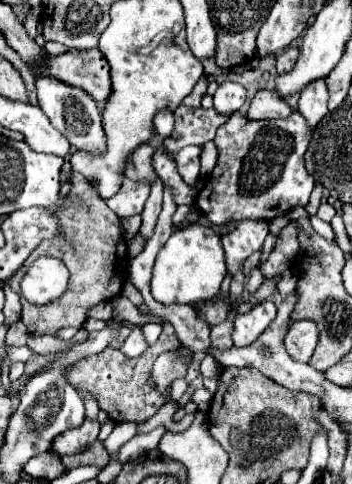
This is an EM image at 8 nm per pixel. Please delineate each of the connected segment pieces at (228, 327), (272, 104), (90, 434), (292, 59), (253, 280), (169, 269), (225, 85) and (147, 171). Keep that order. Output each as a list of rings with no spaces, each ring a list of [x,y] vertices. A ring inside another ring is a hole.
[[[232,318],[226,322],[220,322],[216,326],[212,326],[212,344],[216,348],[232,348]]]
[[[258,90],[256,96],[250,102],[248,118],[250,120],[272,120],[272,118],[284,118],[290,116],[294,108],[290,108],[280,96],[276,96],[274,90]]]
[[[84,418],[84,424],[56,436],[54,440],[54,452],[56,454],[74,454],[74,452],[80,452],[84,448],[88,448],[96,438],[98,438],[98,432],[100,432],[100,422],[98,420],[90,420],[90,418]]]
[[[288,48],[280,58],[276,58],[278,60],[278,64],[276,64],[278,74],[282,76],[284,72],[290,72],[296,64],[296,58],[298,58],[298,48]]]
[[[254,266],[254,268],[250,270],[250,278],[248,278],[248,282],[246,282],[246,290],[250,292],[250,294],[254,294],[254,292],[260,288],[262,282],[264,282],[262,272],[260,272],[258,266]]]
[[[190,224],[188,228],[176,230],[160,250],[154,264],[152,296],[162,304],[204,302],[220,292],[224,276],[226,276],[226,262],[220,236],[208,226]]]
[[[224,80],[224,82],[220,82],[220,86],[214,94],[214,108],[218,112],[224,112],[226,116],[230,116],[240,110],[244,100],[246,100],[246,90],[238,82]]]
[[[150,144],[138,146],[128,158],[124,174],[128,178],[132,178],[132,180],[148,180],[148,182],[152,182],[156,178],[156,172],[152,170],[152,164],[150,164],[152,154],[154,154],[154,148]]]

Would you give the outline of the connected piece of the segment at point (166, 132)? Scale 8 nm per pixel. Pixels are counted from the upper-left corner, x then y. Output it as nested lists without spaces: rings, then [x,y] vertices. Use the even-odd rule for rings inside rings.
[[[162,108],[162,110],[154,116],[154,130],[156,130],[162,138],[166,138],[166,136],[170,136],[172,128],[174,128],[174,114],[172,114],[168,108]]]

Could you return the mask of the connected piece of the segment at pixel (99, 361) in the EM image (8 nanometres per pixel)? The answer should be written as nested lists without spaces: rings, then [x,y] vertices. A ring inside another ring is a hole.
[[[164,322],[162,324],[162,334],[160,334],[158,342],[152,344],[152,346],[148,346],[146,352],[140,358],[126,358],[120,350],[106,348],[106,350],[94,354],[94,356],[88,356],[88,358],[78,360],[68,370],[68,380],[70,380],[70,384],[76,390],[86,388],[88,392],[92,392],[98,398],[100,408],[108,414],[110,420],[114,420],[114,422],[144,422],[144,420],[148,420],[166,402],[166,398],[160,396],[148,384],[152,362],[162,352],[172,350],[172,348],[178,348],[178,344],[180,344],[180,340],[176,338],[174,328],[168,322]]]

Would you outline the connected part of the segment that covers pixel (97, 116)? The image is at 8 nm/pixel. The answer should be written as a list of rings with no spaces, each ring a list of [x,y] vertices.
[[[36,78],[36,90],[38,90],[38,102],[44,114],[50,118],[52,126],[64,134],[78,152],[90,152],[92,156],[104,156],[106,150],[106,132],[102,126],[102,114],[98,110],[98,104],[80,88],[64,84],[56,78]]]

